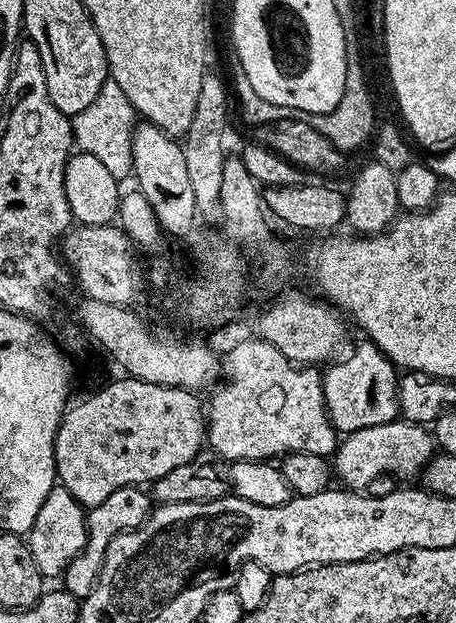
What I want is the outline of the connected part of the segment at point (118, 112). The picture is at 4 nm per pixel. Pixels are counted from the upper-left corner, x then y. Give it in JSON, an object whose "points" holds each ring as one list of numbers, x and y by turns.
{"points":[[113,79,105,81,95,100,82,112,72,115,71,124,74,145,82,153,98,157,117,181,132,175,131,139,137,126,137,113,119,84]]}

